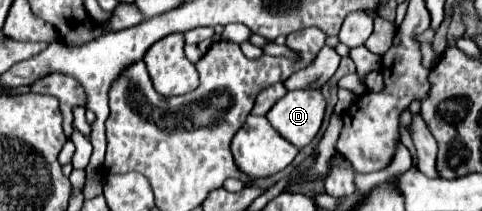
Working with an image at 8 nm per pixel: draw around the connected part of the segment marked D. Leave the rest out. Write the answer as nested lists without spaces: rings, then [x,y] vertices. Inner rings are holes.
[[[319,90],[287,92],[267,114],[271,126],[293,146],[303,148],[317,136],[325,112]]]

